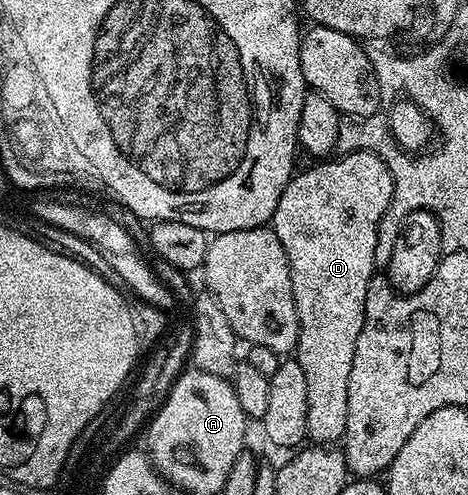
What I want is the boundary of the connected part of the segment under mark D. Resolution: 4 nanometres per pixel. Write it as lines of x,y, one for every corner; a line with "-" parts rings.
347,151
329,161
315,163
318,164
307,171
299,170
284,193
280,193
272,230
280,245
284,245
292,277
292,297
298,318
296,358
308,381
306,439
314,445
334,445
348,425
348,373
352,373
356,337
360,337
364,325
368,285
376,273
378,226
394,199
394,178
375,151

